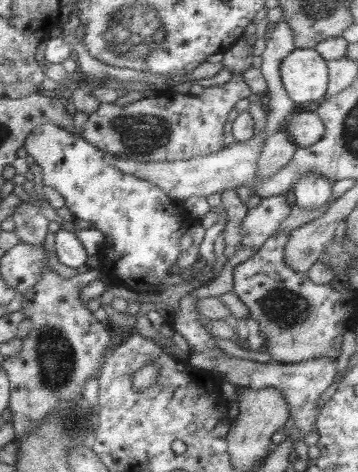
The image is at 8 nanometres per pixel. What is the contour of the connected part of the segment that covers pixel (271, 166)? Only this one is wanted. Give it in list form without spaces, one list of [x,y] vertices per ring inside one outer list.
[[[288,130],[270,135],[267,138],[267,143],[261,156],[259,176],[261,178],[275,176],[292,162],[299,148],[299,144],[296,144]]]

